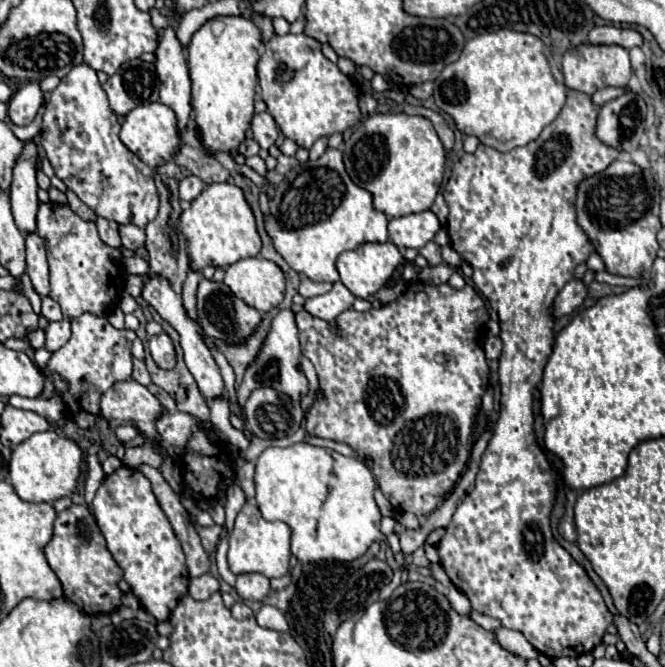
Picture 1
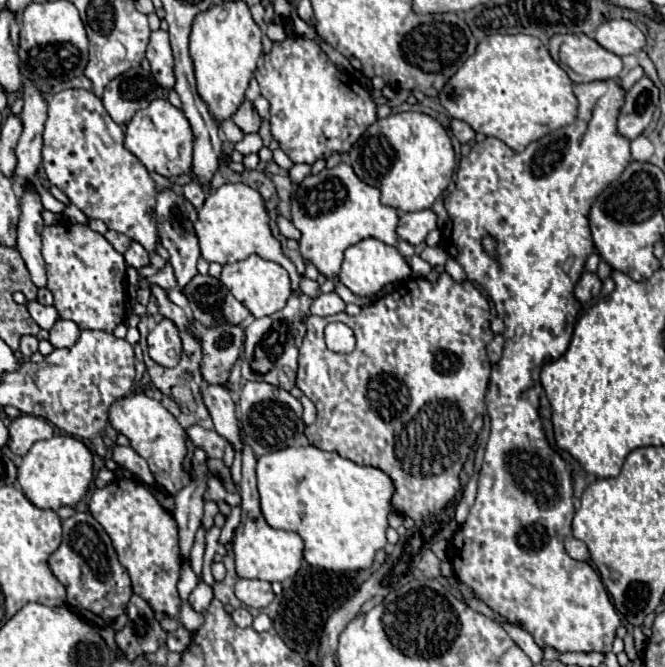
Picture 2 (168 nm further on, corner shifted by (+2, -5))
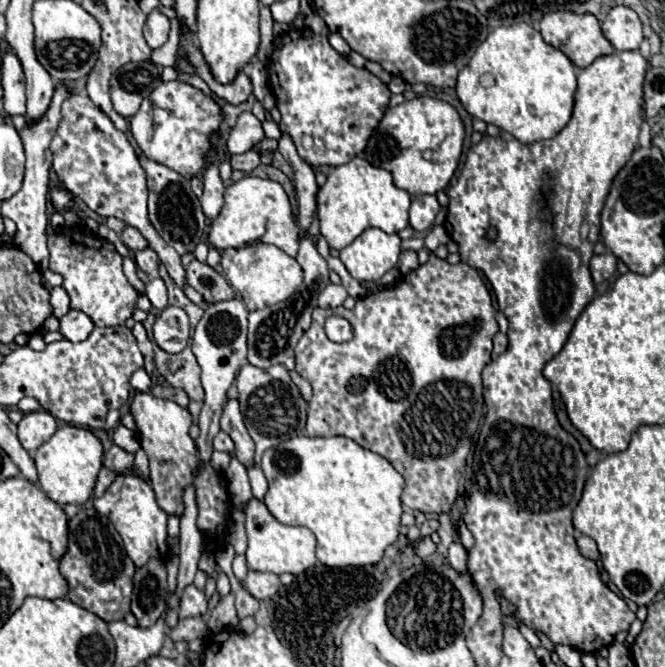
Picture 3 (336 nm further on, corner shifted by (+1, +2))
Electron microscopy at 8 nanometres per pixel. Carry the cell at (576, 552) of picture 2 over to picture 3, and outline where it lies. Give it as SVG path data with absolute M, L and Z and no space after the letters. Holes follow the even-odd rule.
M579 536L577 538L577 546L579 546L579 550L581 550L581 554L585 556L585 558L591 558L591 560L597 560L599 558L599 550L597 550L597 544L595 544L595 540L591 540L589 536Z

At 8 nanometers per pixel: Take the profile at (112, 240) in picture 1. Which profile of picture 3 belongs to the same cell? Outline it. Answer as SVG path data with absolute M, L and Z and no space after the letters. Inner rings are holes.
M127 226L121 234L119 234L119 240L131 250L131 252L137 252L137 250L143 250L147 246L147 240L131 226Z

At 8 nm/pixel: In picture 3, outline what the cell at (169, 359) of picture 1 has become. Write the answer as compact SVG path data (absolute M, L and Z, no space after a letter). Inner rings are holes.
M167 306L153 324L153 336L159 348L171 354L185 350L189 342L189 318L181 308Z

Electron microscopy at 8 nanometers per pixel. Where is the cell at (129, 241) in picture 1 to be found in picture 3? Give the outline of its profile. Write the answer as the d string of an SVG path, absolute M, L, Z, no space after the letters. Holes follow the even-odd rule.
M145 248L145 250L135 252L135 264L137 264L137 268L141 268L141 270L147 272L149 276L153 276L155 270L157 270L159 258L157 258L157 254L155 254L151 248Z

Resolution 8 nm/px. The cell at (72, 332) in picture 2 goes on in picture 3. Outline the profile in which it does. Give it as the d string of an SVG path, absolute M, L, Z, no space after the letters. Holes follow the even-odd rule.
M69 310L61 318L59 332L71 342L81 342L81 340L85 340L91 334L93 328L95 328L95 324L91 322L91 318L87 314L77 312L77 310Z

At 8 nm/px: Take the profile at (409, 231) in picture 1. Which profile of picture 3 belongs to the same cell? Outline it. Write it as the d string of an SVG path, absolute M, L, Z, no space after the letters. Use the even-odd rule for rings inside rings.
M413 196L411 198L411 208L409 208L409 222L411 228L417 232L425 232L431 228L437 212L439 212L439 202L435 196Z

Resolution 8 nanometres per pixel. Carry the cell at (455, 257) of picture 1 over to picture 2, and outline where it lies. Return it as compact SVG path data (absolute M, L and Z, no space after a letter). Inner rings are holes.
M364 239L356 245L352 245L350 249L346 249L344 253L344 261L340 267L340 281L354 293L360 297L372 297L376 295L386 283L392 281L407 281L413 278L414 274L408 261L400 255L400 251L396 247L390 247L378 239Z

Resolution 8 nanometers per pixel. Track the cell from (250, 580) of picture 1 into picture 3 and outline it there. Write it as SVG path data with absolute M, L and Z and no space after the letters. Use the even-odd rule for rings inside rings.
M249 570L243 584L249 590L249 594L257 600L267 600L267 598L275 596L277 590L279 590L279 578L275 574L269 574L269 572Z

